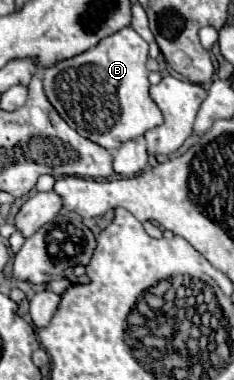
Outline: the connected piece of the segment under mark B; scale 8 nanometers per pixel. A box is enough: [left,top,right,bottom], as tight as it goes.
[41,28,163,150]

